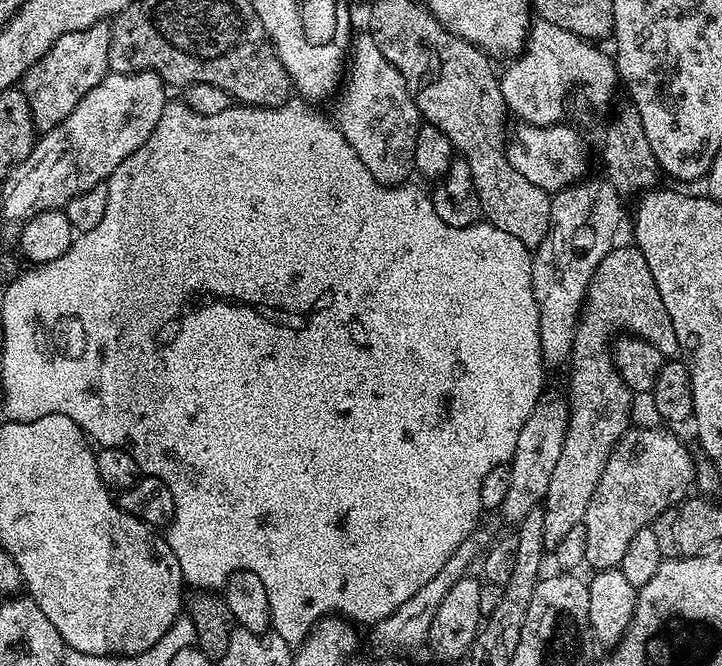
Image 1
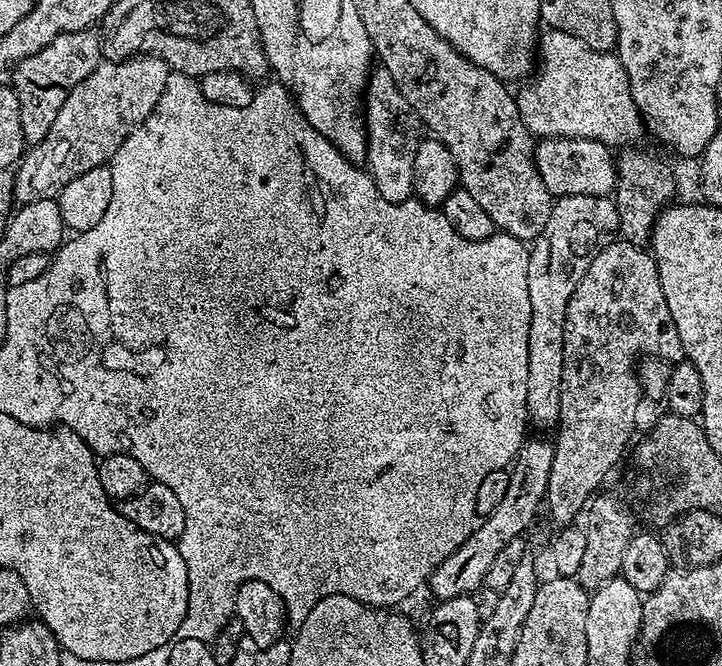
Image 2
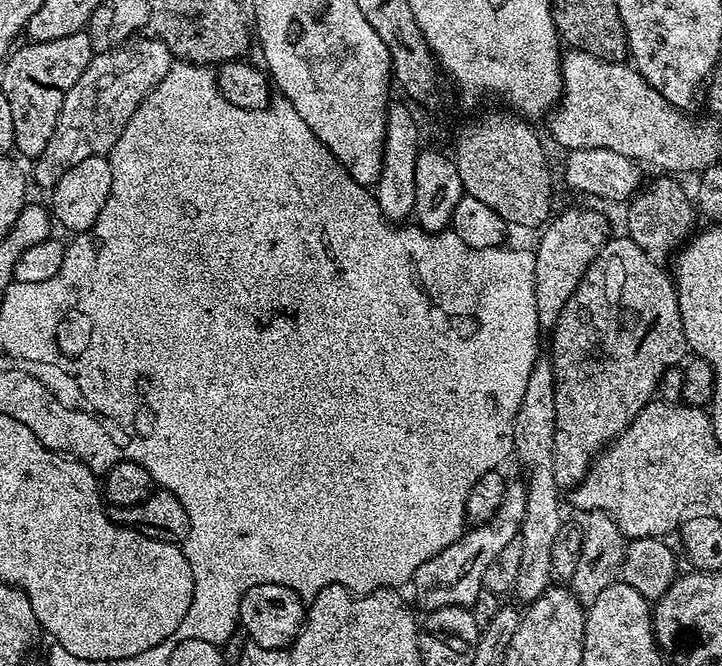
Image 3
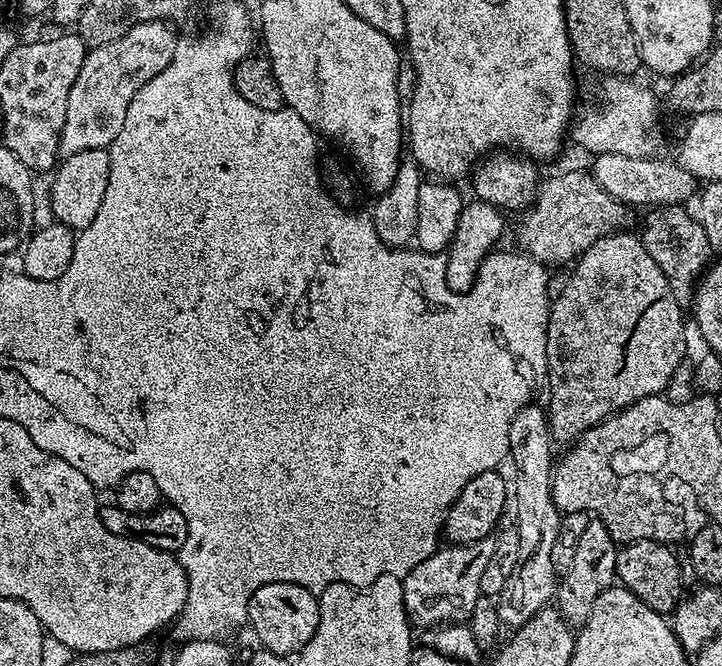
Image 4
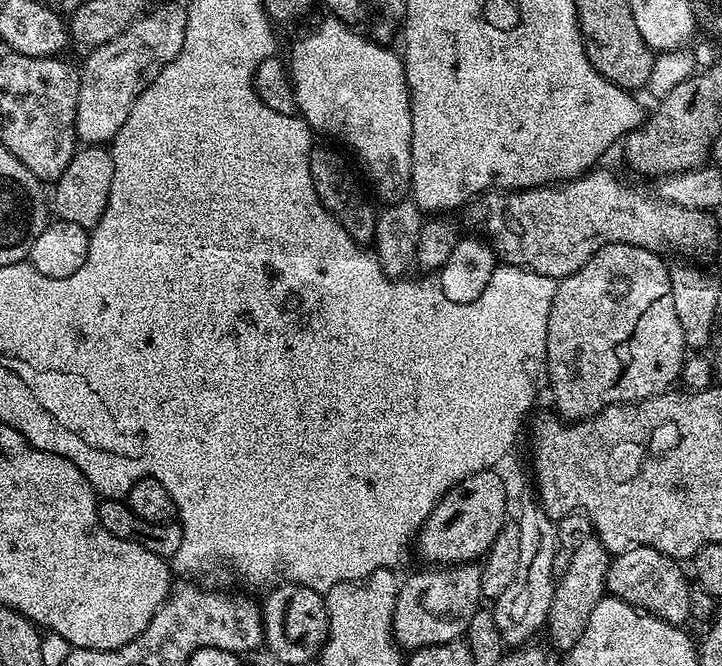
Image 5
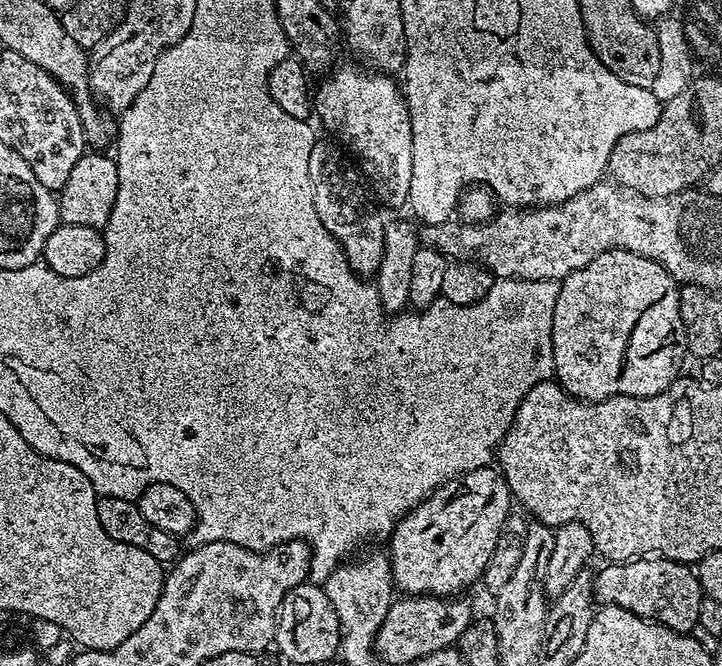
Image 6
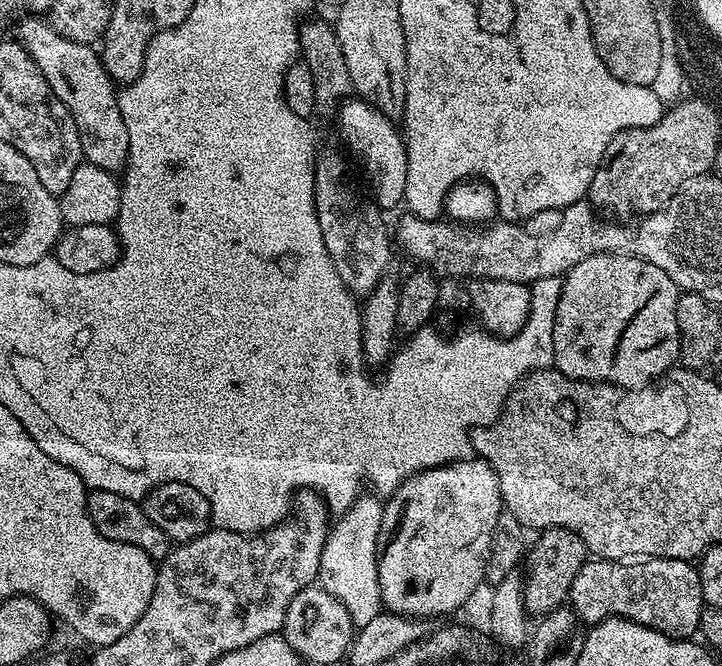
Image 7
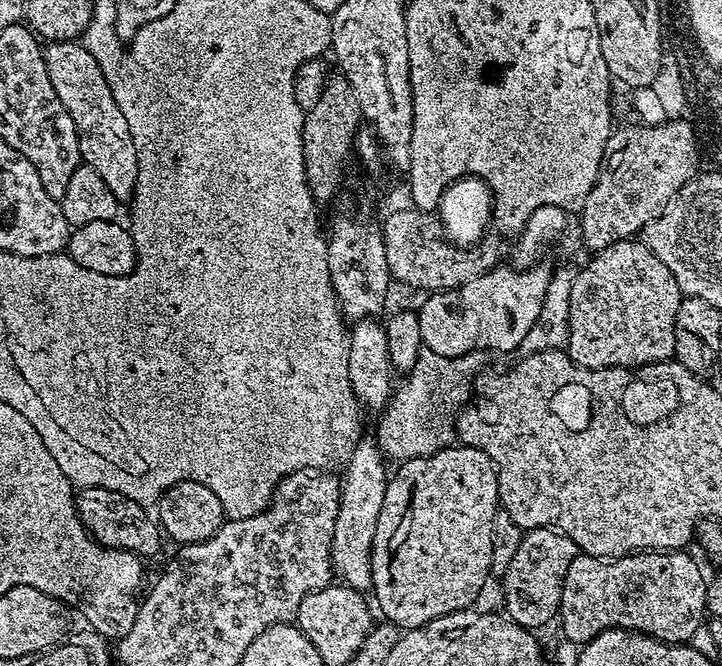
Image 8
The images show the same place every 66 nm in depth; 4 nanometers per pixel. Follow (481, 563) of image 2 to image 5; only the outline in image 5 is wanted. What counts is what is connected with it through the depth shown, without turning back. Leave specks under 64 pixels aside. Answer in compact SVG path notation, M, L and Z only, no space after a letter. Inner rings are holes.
M479 563L428 566L425 569L405 580L403 577L394 602L392 638L404 650L460 640L466 626L470 626L470 618L474 618L482 606Z

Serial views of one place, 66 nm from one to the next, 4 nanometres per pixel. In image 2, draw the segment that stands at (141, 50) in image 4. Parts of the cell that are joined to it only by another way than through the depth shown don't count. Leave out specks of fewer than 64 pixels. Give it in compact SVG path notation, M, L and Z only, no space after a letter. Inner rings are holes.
M141 54L131 60L100 63L90 74L90 78L78 82L66 102L62 102L62 110L58 110L58 118L54 118L50 134L46 134L41 144L33 144L25 151L14 172L15 199L27 202L59 197L64 186L74 182L74 178L86 174L88 170L107 165L118 146L122 146L125 138L158 106L158 98L162 98L169 75L168 63L160 56L151 54Z

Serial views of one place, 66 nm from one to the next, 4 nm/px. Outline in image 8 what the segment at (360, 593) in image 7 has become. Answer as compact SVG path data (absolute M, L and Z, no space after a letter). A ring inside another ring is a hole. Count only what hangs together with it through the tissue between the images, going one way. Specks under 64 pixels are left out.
M361 438L356 449L343 469L340 480L340 505L338 522L334 524L334 542L332 543L332 570L345 585L359 590L368 590L372 586L372 543L374 526L378 522L378 510L382 510L382 498L386 498L386 486L390 475L384 469L385 459L372 438Z

